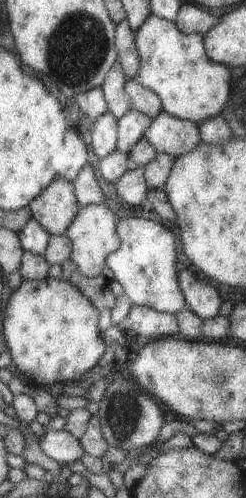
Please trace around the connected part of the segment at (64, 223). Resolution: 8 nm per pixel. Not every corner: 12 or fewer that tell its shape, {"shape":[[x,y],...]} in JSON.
{"shape":[[55,178],[29,202],[50,235],[64,234],[80,211],[75,185]]}

